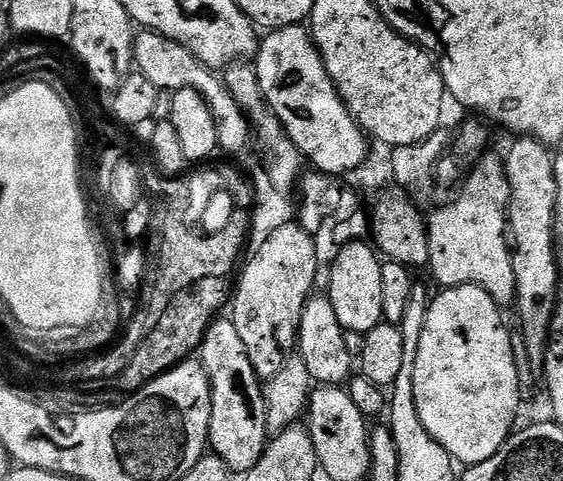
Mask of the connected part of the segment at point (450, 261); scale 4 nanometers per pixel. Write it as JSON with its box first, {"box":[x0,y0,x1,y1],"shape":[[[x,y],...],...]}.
{"box":[428,156,516,308],"shape":[[[482,156],[473,163],[472,169],[469,171],[468,177],[461,183],[460,189],[457,191],[458,199],[455,200],[451,206],[446,206],[443,210],[438,210],[434,215],[429,215],[428,229],[430,232],[430,265],[428,267],[429,273],[434,273],[434,278],[439,282],[439,287],[449,288],[452,286],[479,286],[484,288],[494,301],[498,303],[499,307],[506,308],[515,301],[514,289],[516,288],[516,280],[513,276],[513,260],[511,258],[511,243],[508,241],[508,223],[507,223],[507,206],[509,204],[509,184],[506,179],[505,168],[503,166],[503,159],[488,158],[489,156]]]}

